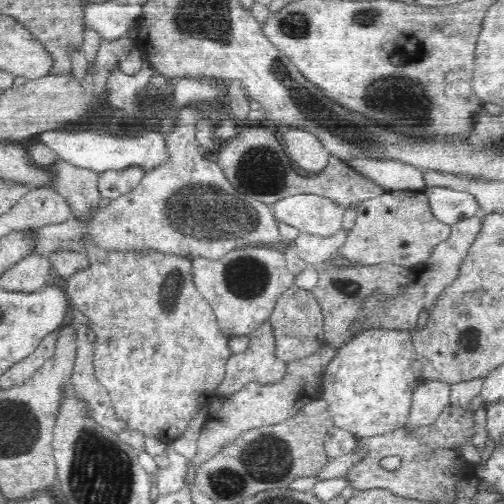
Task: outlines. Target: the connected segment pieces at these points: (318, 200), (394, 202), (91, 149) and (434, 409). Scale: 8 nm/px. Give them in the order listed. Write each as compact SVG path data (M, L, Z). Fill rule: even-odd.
M300 194L271 205L277 221L289 224L302 233L332 236L342 229L345 209L333 200L314 194Z
M387 190L358 204L355 224L348 231L346 242L338 249L337 255L364 266L392 263L411 268L424 262L450 233L451 226L434 217L426 193Z
M56 129L40 133L40 142L48 146L58 159L64 159L73 165L96 173L130 169L130 166L137 166L144 169L144 171L148 171L159 168L158 166L168 162L166 136L159 131L148 131L138 136L129 134L120 136L112 133L96 132L92 129L79 132Z
M425 381L415 388L410 408L409 424L430 426L450 405L450 384L442 381Z

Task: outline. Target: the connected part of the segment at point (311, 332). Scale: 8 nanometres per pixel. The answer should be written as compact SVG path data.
M295 284L289 286L279 296L269 321L272 323L274 350L279 361L287 363L298 360L318 352L318 349L326 344L321 308L310 290L304 290Z

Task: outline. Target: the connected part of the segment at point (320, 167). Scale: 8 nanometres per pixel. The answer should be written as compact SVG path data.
M303 128L284 131L282 136L284 149L294 166L308 176L323 172L331 154L327 152L322 141Z

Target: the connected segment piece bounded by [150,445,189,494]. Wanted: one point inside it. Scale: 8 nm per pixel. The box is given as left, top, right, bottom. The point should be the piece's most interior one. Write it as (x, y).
(170, 478)

